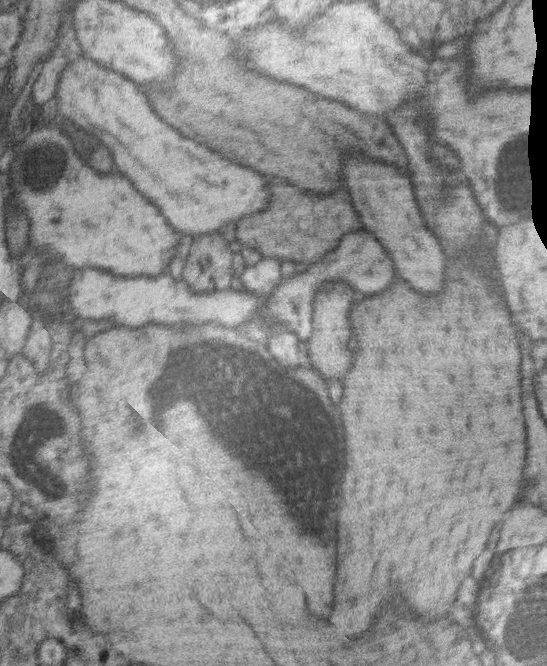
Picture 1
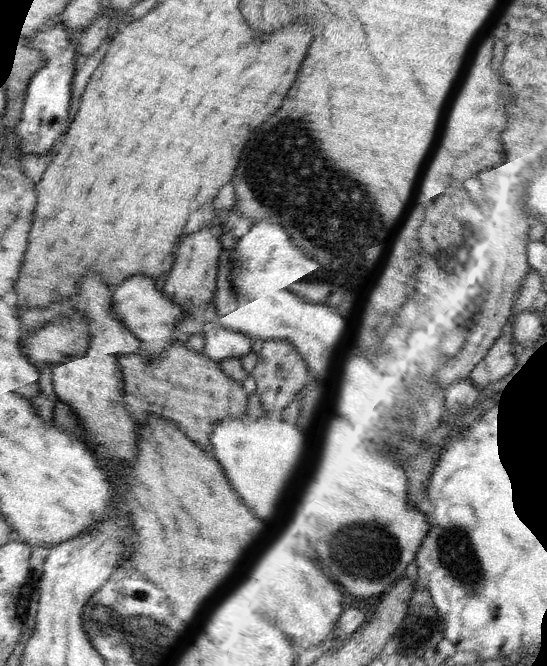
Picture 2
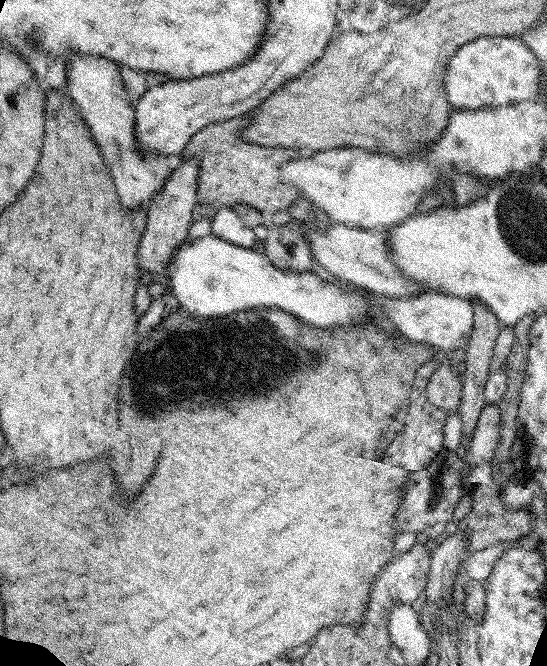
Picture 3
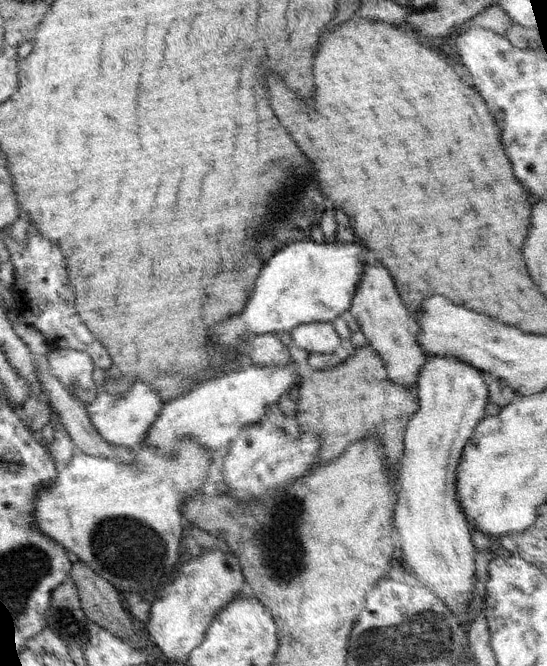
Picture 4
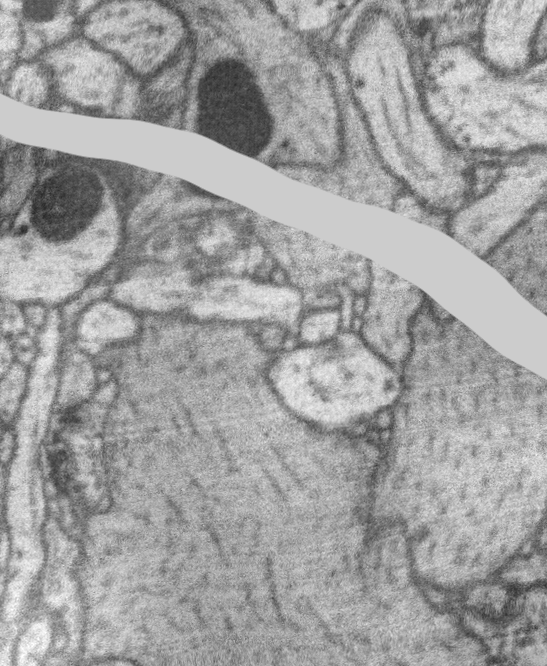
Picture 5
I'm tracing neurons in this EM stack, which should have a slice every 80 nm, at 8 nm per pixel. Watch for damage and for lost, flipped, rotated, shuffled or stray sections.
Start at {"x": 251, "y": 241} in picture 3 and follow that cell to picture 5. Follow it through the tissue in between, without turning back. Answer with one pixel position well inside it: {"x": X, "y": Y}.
{"x": 319, "y": 325}

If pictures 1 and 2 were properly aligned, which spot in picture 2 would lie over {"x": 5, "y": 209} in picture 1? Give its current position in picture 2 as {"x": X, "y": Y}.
{"x": 417, "y": 531}

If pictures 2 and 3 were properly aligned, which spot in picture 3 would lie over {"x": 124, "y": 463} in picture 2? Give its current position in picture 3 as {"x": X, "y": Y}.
{"x": 243, "y": 92}

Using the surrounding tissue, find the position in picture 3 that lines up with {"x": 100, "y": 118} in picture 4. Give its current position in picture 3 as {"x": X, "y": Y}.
{"x": 288, "y": 556}

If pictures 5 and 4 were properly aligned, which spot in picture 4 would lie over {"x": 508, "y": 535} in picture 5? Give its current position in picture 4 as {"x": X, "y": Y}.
{"x": 409, "y": 69}

